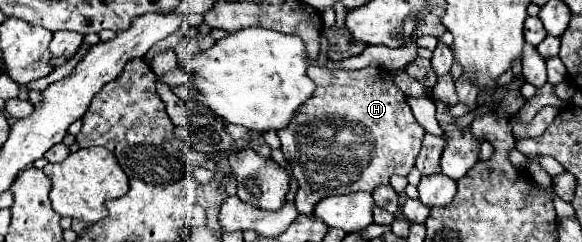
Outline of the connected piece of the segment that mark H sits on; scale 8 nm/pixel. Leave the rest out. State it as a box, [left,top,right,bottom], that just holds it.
[277,66,425,216]

